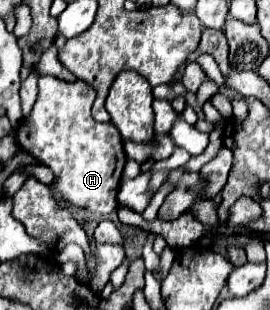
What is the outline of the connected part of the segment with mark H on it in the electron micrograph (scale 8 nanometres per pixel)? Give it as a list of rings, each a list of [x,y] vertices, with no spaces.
[[[40,77],[38,79],[38,99],[26,119],[20,121],[20,127],[16,129],[16,143],[22,147],[22,151],[30,153],[40,163],[46,163],[52,173],[54,181],[52,185],[62,195],[66,203],[78,209],[86,209],[96,215],[110,215],[118,207],[118,185],[122,177],[122,169],[126,163],[124,143],[118,135],[118,129],[112,123],[98,123],[90,115],[90,107],[94,103],[96,95],[94,89],[80,79],[74,83],[62,81],[58,77]]]

